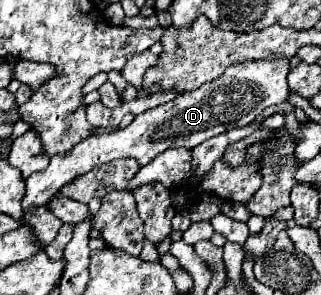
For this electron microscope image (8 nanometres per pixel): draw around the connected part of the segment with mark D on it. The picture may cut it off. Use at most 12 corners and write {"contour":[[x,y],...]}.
{"contour":[[256,59],[88,137],[26,179],[24,209],[114,159],[150,163],[250,125],[290,95]]}

